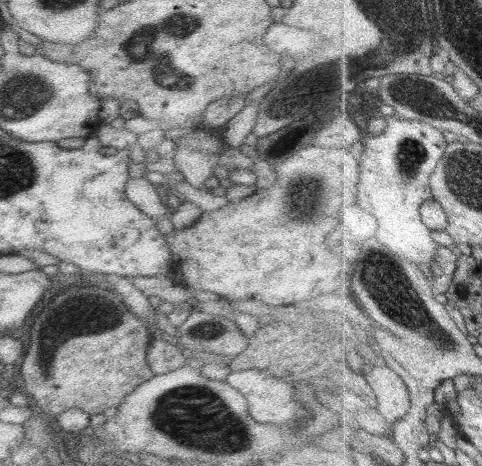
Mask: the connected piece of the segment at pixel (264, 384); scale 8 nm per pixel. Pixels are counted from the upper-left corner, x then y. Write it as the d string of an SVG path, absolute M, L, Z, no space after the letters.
M245 369L230 371L224 379L227 385L232 386L247 398L247 414L255 422L263 424L281 424L285 420L293 420L297 412L297 402L291 400L284 380L274 377L263 369Z

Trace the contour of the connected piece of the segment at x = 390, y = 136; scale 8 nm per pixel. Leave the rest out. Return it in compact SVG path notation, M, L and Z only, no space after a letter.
M384 116L387 130L383 134L364 135L359 149L360 178L363 192L359 206L379 218L377 240L401 258L428 268L435 261L440 244L435 242L434 231L423 222L421 205L433 196L432 177L449 146L450 136L420 120Z

